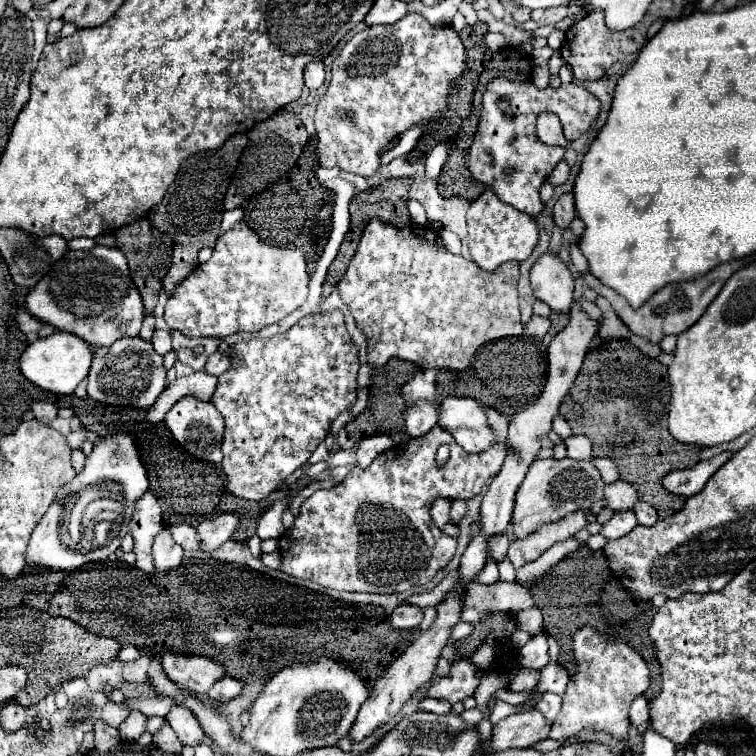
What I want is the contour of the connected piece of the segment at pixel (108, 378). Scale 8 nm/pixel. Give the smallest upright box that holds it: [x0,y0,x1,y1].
[87,336,167,410]

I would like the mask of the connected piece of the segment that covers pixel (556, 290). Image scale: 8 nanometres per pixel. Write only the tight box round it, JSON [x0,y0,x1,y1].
[531,254,573,314]

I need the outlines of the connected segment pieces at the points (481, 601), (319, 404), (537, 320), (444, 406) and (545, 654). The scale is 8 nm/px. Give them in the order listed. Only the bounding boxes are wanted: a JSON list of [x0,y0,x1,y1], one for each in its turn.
[[461,582,533,624],[211,310,359,500],[525,316,551,338],[435,398,497,452],[521,632,549,670]]

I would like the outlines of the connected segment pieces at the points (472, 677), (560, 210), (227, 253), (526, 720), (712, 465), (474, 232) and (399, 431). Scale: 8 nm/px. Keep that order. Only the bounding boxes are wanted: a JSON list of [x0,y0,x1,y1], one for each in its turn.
[[429,660,483,704],[553,194,575,230],[177,220,309,338],[493,708,551,752],[661,452,731,498],[467,188,539,270],[345,358,417,444]]

